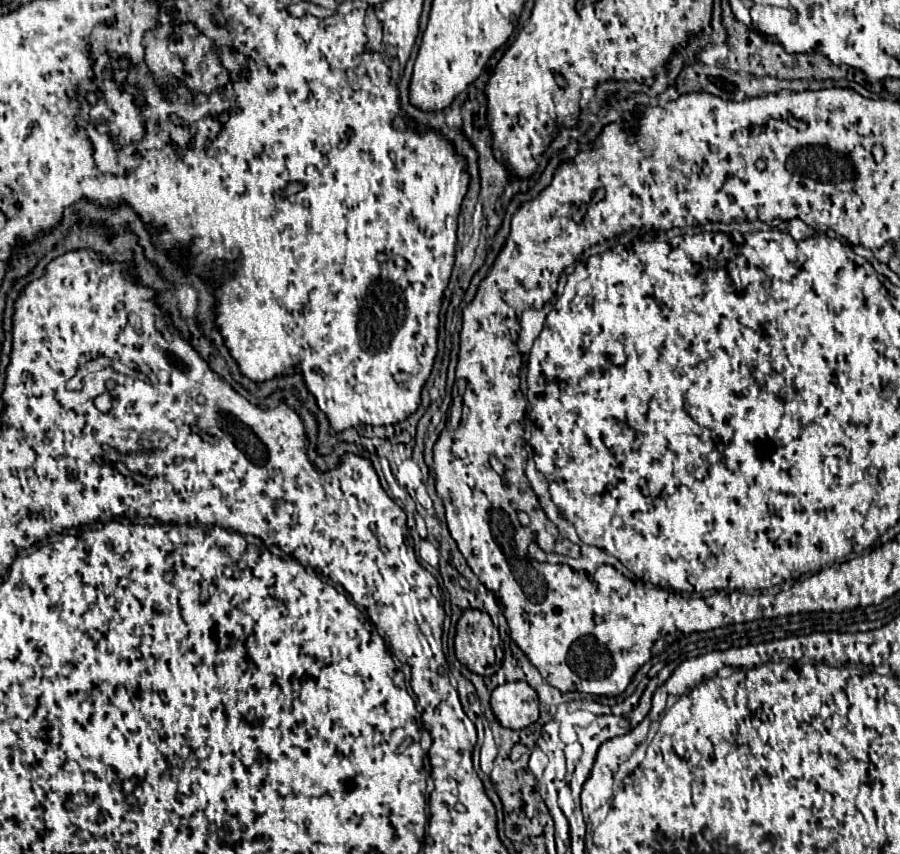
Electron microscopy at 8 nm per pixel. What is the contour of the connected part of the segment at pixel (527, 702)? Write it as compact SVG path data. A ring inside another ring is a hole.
M506 682L490 696L494 716L504 728L526 728L538 720L538 696L526 682Z

